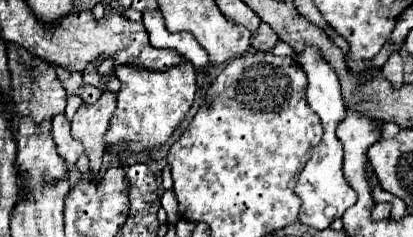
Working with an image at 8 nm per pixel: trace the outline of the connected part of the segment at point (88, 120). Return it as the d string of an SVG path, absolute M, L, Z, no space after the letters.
M102 88L102 96L94 104L80 104L72 118L72 136L84 144L84 152L90 158L92 176L98 180L104 154L104 134L110 126L112 112L116 108L116 94Z

